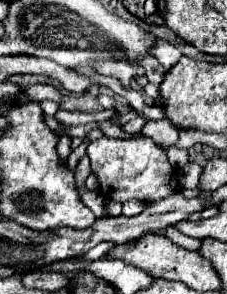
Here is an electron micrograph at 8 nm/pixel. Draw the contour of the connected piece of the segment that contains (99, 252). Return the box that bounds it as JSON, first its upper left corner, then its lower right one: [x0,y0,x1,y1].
[80,242,114,260]

